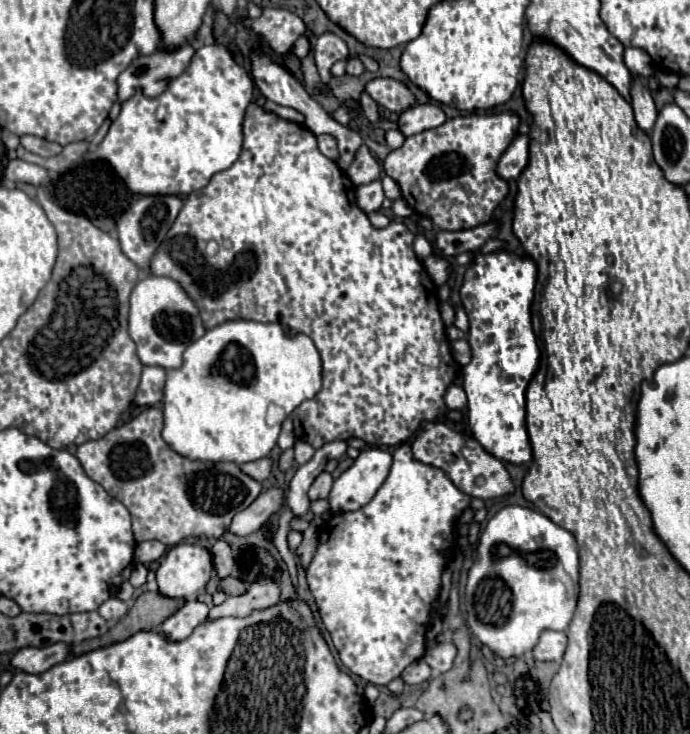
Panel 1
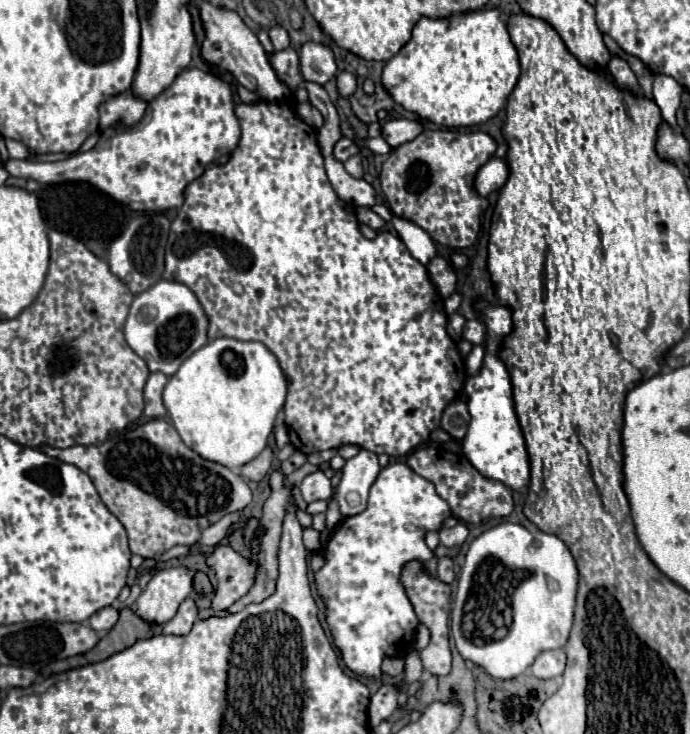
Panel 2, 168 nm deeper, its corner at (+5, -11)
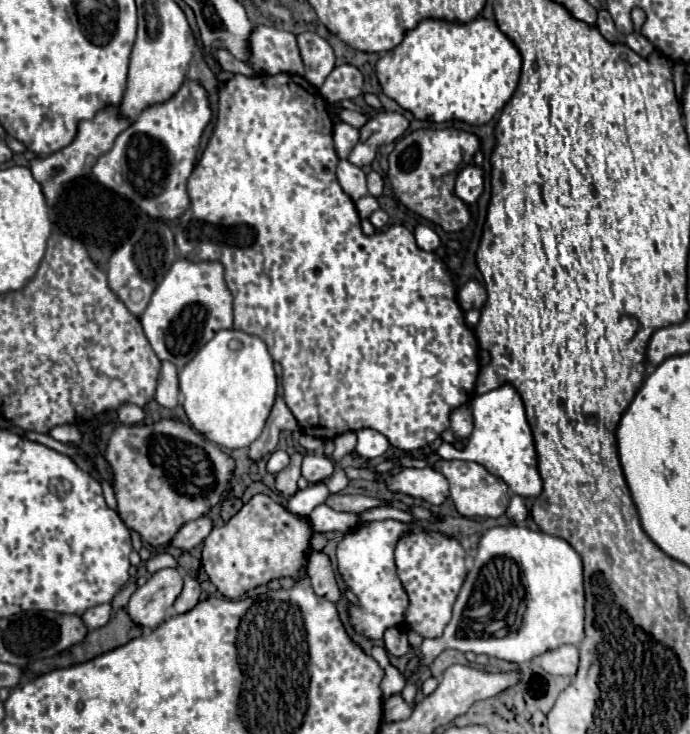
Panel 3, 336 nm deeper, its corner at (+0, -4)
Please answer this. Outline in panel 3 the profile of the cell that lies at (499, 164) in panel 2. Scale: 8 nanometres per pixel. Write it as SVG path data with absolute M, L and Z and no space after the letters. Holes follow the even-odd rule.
M468 165L466 169L462 169L456 177L456 183L454 183L454 195L458 199L462 199L466 205L474 203L482 189L484 189L484 181L482 181L482 169L476 167L476 165Z

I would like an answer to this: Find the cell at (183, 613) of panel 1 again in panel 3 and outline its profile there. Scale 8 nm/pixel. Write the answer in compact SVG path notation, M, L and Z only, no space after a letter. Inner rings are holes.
M186 575L184 577L184 589L182 589L182 593L178 595L178 599L174 601L174 605L172 605L172 609L176 611L176 613L184 613L186 609L192 609L196 603L198 603L198 599L200 599L200 583L194 579L194 577L190 577L190 575Z

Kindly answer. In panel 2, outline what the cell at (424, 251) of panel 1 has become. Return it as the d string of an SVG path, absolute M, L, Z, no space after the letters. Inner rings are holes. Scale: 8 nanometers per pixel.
M393 216L391 224L415 260L419 260L421 264L427 264L435 256L435 244L431 236L425 230L417 228L417 224L399 216Z

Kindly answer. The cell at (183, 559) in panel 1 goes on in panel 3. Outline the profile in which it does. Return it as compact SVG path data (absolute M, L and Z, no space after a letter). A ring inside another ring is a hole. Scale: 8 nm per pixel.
M178 569L156 571L132 593L126 611L136 625L144 629L156 629L166 619L166 611L172 607L180 591L182 573Z

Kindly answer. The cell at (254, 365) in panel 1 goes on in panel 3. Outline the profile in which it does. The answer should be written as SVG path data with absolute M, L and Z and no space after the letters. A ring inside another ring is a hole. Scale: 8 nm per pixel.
M224 329L180 371L184 411L204 437L228 449L248 447L264 429L276 399L276 373L266 343L254 335Z

